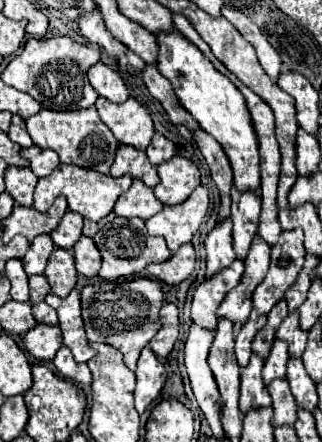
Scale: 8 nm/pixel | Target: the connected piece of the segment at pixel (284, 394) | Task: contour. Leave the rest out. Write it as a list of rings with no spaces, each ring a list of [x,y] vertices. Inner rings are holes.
[[[278,378],[274,382],[268,384],[268,392],[272,396],[272,408],[274,408],[274,416],[272,422],[274,426],[292,426],[296,422],[296,402],[294,396],[290,392],[290,386],[286,382],[286,378]]]

